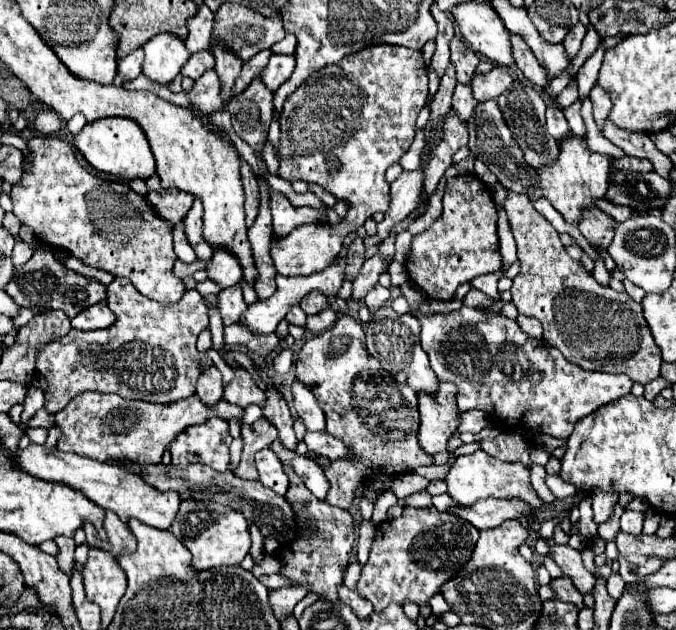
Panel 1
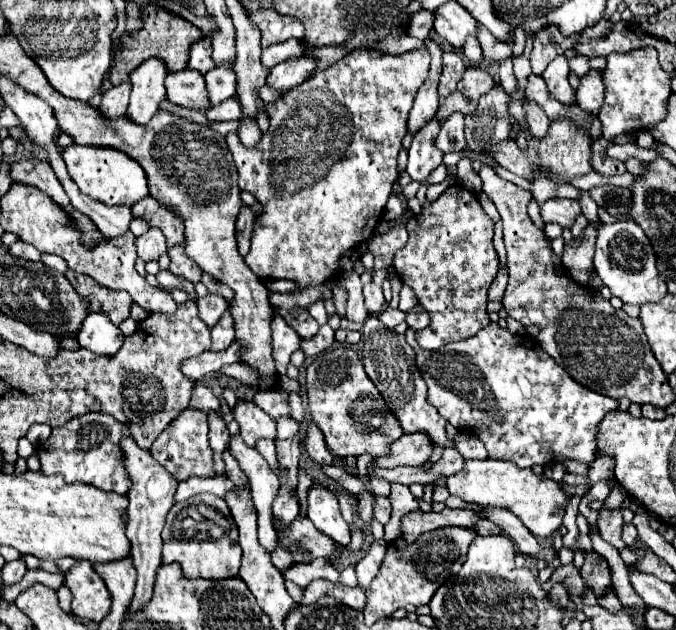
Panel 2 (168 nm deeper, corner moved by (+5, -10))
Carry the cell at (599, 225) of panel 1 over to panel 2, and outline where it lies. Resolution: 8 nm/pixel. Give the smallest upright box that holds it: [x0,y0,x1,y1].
[541,198,581,228]

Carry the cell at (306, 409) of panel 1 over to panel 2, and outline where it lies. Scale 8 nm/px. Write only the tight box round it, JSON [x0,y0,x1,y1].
[305,422,333,464]

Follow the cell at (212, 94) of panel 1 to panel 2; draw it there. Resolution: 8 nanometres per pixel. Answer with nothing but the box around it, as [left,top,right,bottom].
[205,68,235,106]

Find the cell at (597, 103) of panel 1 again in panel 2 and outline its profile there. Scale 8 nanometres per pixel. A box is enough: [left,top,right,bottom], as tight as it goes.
[577,70,605,114]

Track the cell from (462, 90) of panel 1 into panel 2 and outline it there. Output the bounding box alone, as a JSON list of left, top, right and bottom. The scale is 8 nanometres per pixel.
[437,112,465,152]

